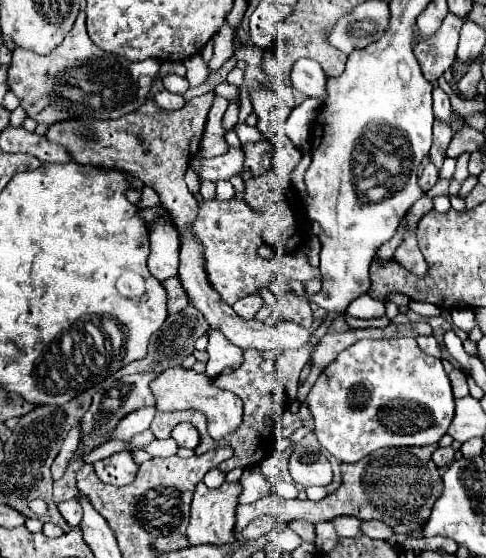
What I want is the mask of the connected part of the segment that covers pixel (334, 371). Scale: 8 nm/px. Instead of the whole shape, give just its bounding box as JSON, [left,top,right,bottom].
[308,339,454,463]

